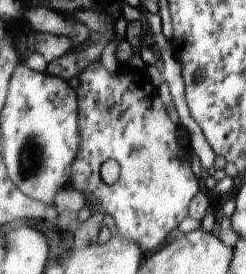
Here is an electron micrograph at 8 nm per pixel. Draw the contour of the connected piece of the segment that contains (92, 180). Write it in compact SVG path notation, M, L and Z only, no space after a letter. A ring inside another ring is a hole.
M99 60L96 67L90 67L79 76L83 143L73 168L72 188L83 193L87 200L93 201L105 214L113 216L120 234L131 243L136 243L149 257L171 240L170 234L188 216L188 204L196 198L200 186L192 174L190 152L184 150L178 142L179 125L170 118L170 112L152 76L148 74L146 77L146 69L137 71L128 63L119 65L116 71L112 71ZM106 160L116 160L121 166L120 178L113 185L107 184L102 178L102 166Z

